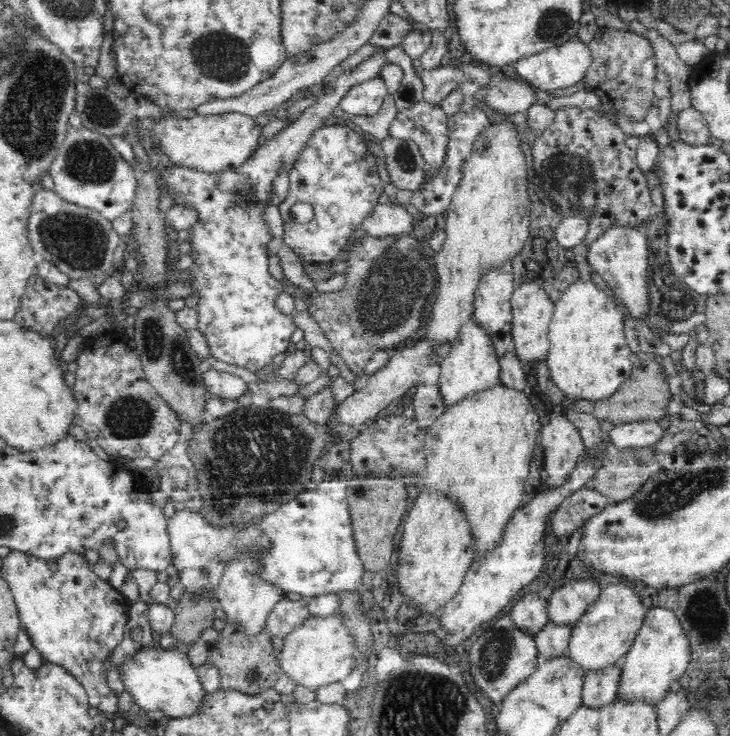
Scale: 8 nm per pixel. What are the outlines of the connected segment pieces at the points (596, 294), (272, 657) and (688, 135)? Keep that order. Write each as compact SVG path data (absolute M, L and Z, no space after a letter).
M594 279L586 282L578 280L564 290L555 302L555 312L548 332L551 346L546 358L552 379L564 391L566 397L574 400L600 400L614 394L623 382L631 377L634 370L631 361L633 353L624 327L625 312L621 310L613 294L609 294L609 290L604 290L604 287L598 286Z
M268 629L258 634L248 634L244 630L234 632L220 639L213 647L208 661L220 667L221 688L224 690L241 690L248 694L272 688L283 675L278 655L274 653L272 633Z
M691 106L678 114L677 130L680 140L689 145L708 145L714 137L704 115Z

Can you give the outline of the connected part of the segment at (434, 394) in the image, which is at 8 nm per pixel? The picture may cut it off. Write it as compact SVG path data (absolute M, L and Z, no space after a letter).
M420 384L411 392L411 404L416 411L415 420L418 425L428 430L444 413L446 403L440 393L440 384Z

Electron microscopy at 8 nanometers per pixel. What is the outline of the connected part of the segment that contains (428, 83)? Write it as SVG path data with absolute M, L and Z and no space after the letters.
M413 58L414 68L424 82L423 98L440 105L444 97L458 87L469 82L469 78L456 66L437 66L426 69L421 66L419 58Z

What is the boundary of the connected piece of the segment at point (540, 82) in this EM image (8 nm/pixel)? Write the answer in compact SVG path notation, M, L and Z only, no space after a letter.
M575 38L560 46L548 48L544 52L540 52L540 54L521 58L514 63L514 66L516 73L521 78L528 80L533 86L542 90L543 93L547 93L561 88L568 88L584 81L592 61L592 49L590 49L588 43Z

